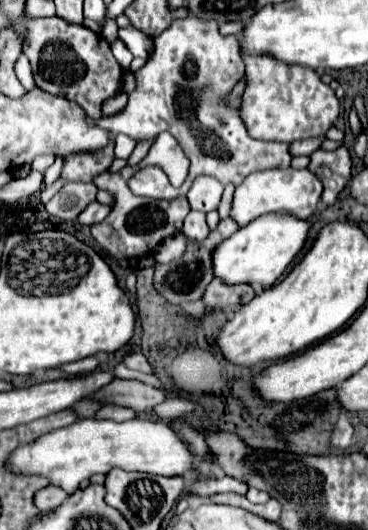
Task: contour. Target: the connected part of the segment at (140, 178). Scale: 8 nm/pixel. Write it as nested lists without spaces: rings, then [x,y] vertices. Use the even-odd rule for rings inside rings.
[[[187,16],[171,22],[167,30],[153,38],[153,52],[149,60],[133,74],[135,90],[129,94],[125,110],[117,116],[103,116],[101,120],[91,122],[113,134],[123,132],[135,141],[154,139],[167,130],[177,138],[185,156],[191,160],[191,170],[185,184],[175,190],[159,166],[141,168],[129,180],[133,194],[171,200],[185,196],[197,176],[213,176],[223,186],[239,186],[253,172],[289,168],[293,158],[289,144],[253,140],[239,118],[239,110],[225,102],[225,96],[243,74],[245,66],[239,56],[239,40],[237,36],[223,36],[217,22],[199,22],[199,18]]]

